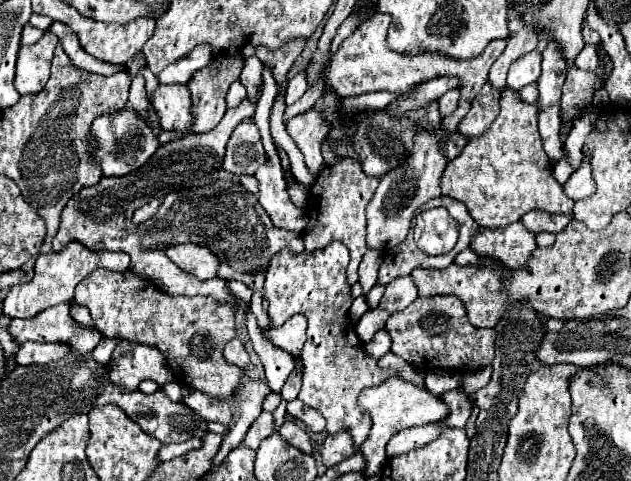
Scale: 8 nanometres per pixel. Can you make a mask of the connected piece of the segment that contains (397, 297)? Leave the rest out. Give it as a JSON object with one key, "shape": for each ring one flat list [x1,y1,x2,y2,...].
{"shape":[[402,276,398,280,392,280,386,286,386,292,384,292,382,300,380,300,380,308,394,314,394,312,400,312,406,306,410,306,416,298,418,298,418,290,414,286,412,276]]}

